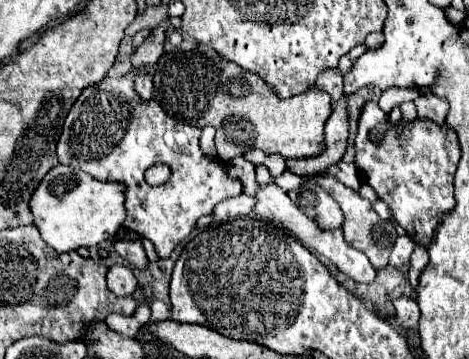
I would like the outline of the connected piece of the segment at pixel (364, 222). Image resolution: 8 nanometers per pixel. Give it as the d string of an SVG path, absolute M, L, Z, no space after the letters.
M313 176L313 178L305 178L305 182L315 182L319 184L327 194L331 194L331 198L341 206L343 214L345 214L345 222L341 226L343 234L345 234L345 240L349 246L361 250L369 262L379 270L379 268L385 268L387 266L387 258L389 258L389 252L395 244L395 238L397 238L397 232L395 232L395 224L389 220L389 226L385 226L385 222L375 214L373 206L369 200L363 200L355 190L351 188L345 188L341 182L337 182L333 176Z

